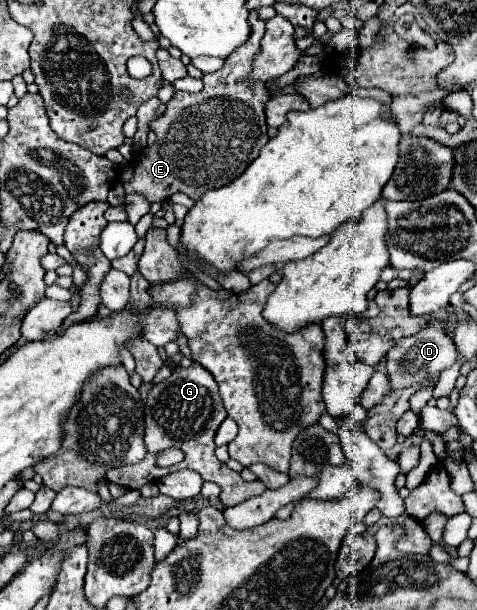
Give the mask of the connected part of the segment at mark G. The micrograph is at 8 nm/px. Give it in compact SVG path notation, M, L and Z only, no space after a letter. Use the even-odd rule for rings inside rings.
M193 362L189 368L177 368L167 380L161 384L155 384L147 398L145 398L145 446L147 456L133 466L123 468L111 468L107 472L107 480L125 488L141 488L149 482L157 482L163 476L177 472L177 470L195 470L201 474L205 482L215 482L221 486L221 502L223 506L235 506L247 498L259 496L267 486L261 480L245 482L239 472L227 468L225 462L221 462L213 452L213 436L219 428L219 424L227 418L217 382L201 364ZM167 448L181 448L185 458L169 468L157 466L157 452L163 452Z

